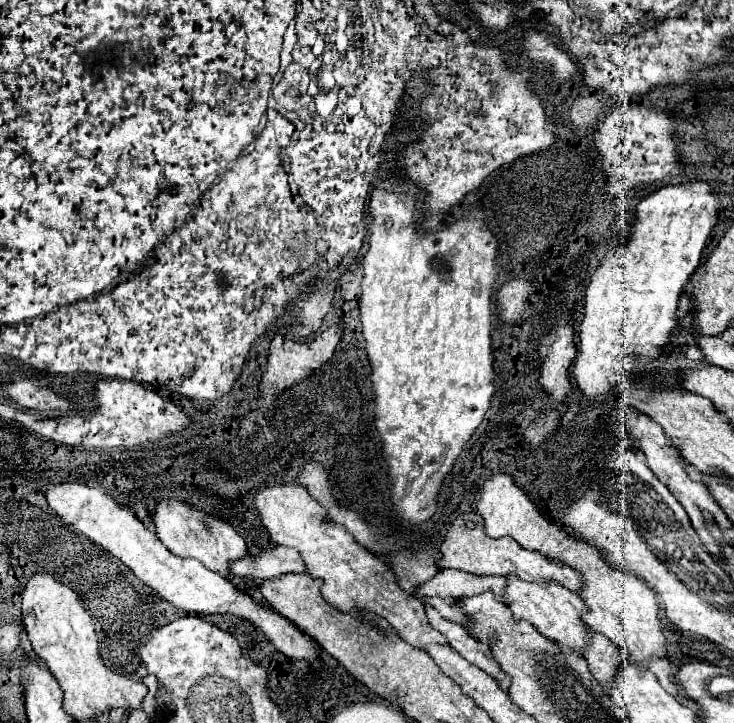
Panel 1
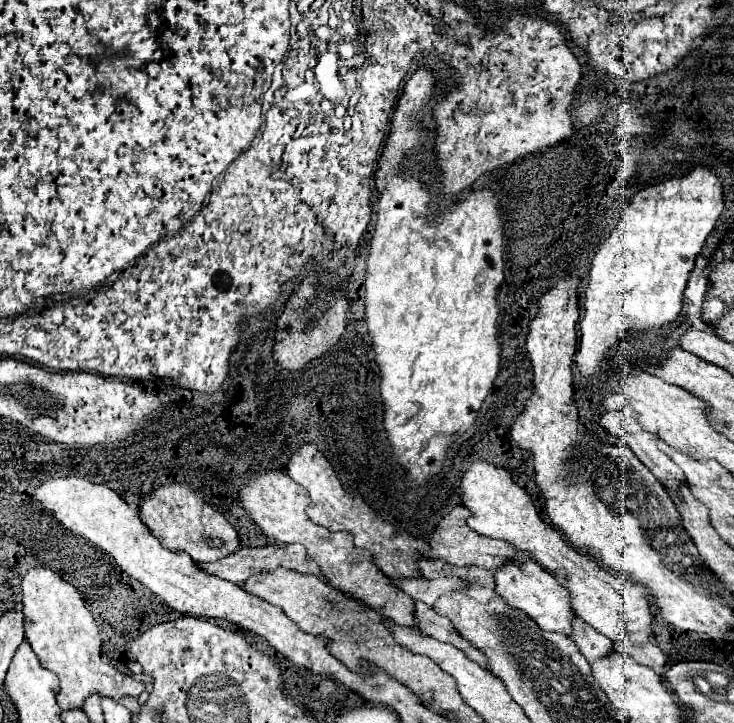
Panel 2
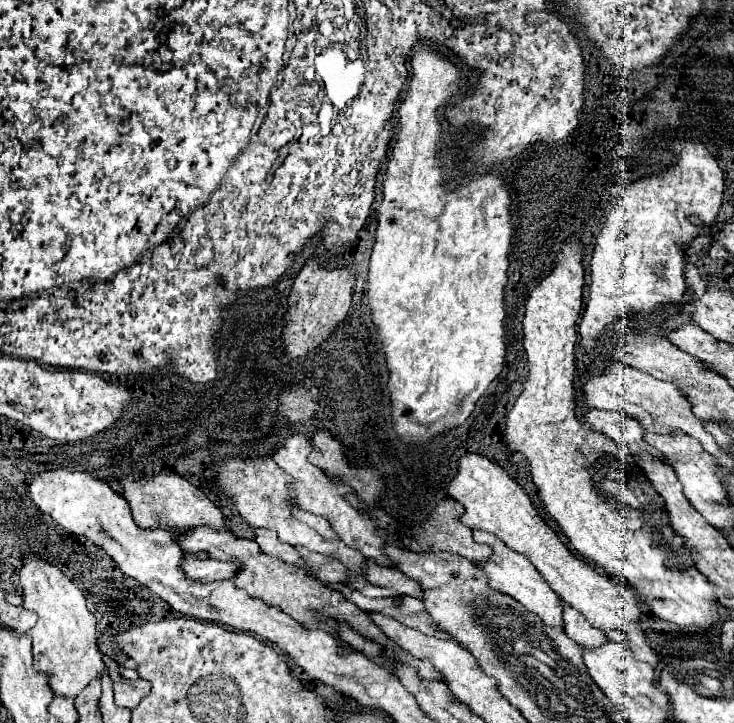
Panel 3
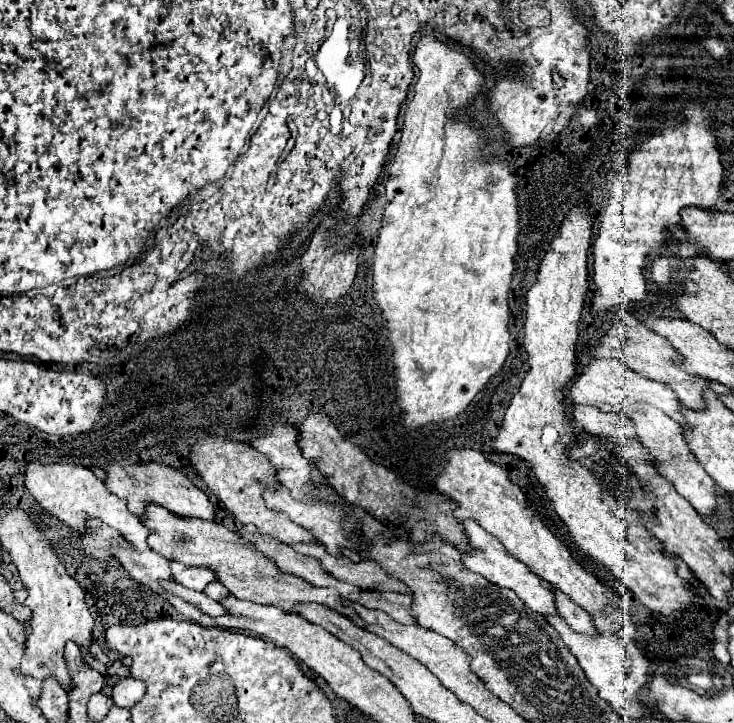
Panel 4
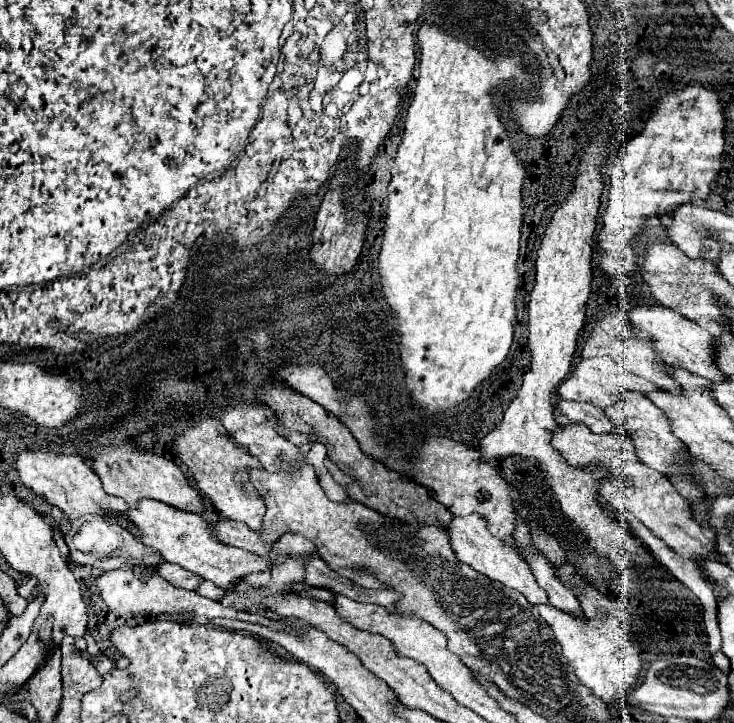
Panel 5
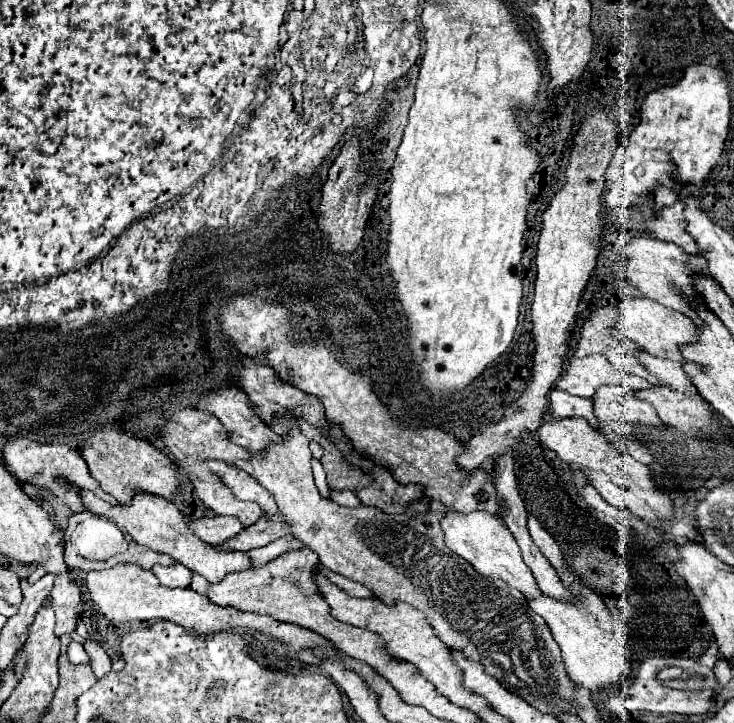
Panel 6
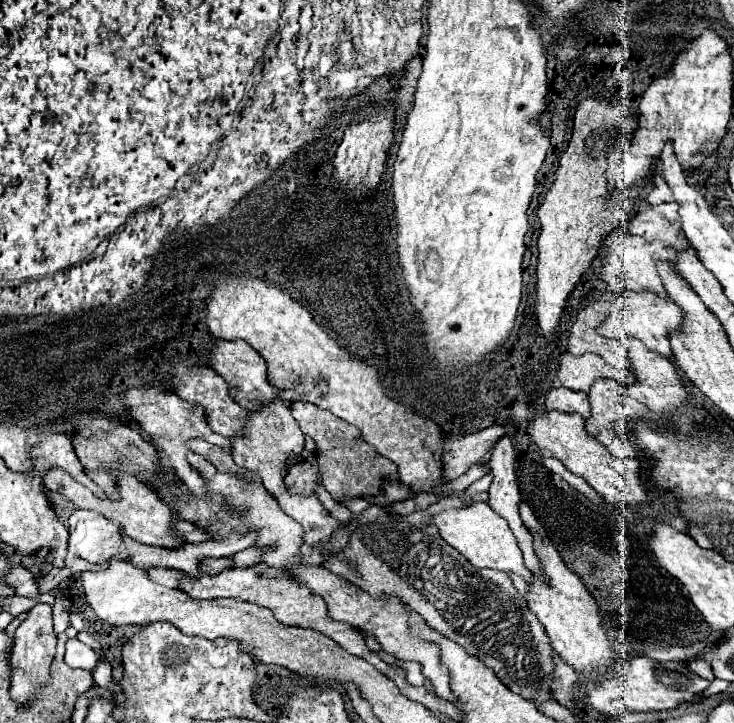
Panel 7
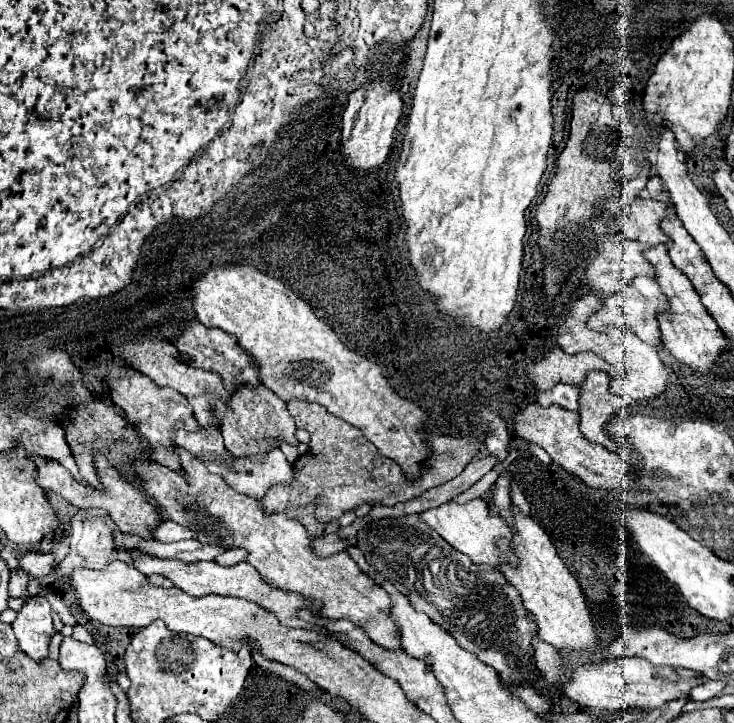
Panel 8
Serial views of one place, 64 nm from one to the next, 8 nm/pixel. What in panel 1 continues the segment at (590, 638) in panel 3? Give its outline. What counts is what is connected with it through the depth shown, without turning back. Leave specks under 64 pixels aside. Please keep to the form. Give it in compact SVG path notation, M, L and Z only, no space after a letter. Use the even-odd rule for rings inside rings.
M592 630L590 636L592 636L592 644L588 644L588 652L584 652L584 658L594 678L606 688L616 676L616 670L620 668L624 656L616 650L616 646L606 636L600 636L598 632Z

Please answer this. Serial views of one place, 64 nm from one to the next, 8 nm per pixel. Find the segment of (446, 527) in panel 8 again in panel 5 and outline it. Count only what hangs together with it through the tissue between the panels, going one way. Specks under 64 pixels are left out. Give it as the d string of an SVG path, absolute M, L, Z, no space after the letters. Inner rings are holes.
M476 514L464 518L454 516L448 522L448 536L450 536L450 548L456 552L456 558L460 558L460 562L472 566L476 572L488 576L490 580L500 580L502 584L522 592L530 604L548 604L548 596L534 580L534 574L530 572L526 560L516 552L514 546L506 544L498 536L492 536L492 532L488 532L488 522L484 518Z

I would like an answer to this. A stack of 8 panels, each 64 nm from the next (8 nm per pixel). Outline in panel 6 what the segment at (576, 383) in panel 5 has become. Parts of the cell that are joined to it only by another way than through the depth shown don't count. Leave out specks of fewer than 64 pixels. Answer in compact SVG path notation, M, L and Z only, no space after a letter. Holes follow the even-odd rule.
M586 356L570 358L566 370L562 372L556 388L566 390L568 394L592 398L596 388L602 384L626 384L630 376L618 372L604 356Z

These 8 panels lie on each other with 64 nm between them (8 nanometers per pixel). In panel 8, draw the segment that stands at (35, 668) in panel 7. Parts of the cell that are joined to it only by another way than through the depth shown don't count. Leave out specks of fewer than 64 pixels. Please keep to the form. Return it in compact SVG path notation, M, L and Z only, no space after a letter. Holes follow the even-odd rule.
M44 596L26 598L26 604L18 610L12 630L18 638L18 646L34 660L48 656L48 642L56 634L50 616L50 602Z

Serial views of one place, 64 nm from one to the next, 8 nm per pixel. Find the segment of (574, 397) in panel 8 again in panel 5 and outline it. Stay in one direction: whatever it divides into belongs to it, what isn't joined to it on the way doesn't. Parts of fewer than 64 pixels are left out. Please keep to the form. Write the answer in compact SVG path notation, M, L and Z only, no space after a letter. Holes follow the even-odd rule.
M560 394L556 398L556 410L564 414L570 422L584 422L592 432L616 432L616 424L612 424L602 408L596 408L594 404L586 402L574 402L574 400L564 400Z

